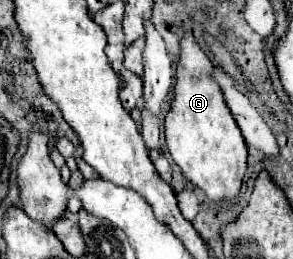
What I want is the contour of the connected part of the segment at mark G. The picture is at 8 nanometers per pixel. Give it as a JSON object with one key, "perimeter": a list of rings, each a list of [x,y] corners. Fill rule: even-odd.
{"perimeter":[[[188,31],[180,39],[180,59],[176,67],[176,85],[170,111],[166,113],[166,143],[172,159],[184,177],[198,185],[208,199],[234,199],[246,173],[246,143],[224,103],[224,95],[212,77],[214,65]]]}

